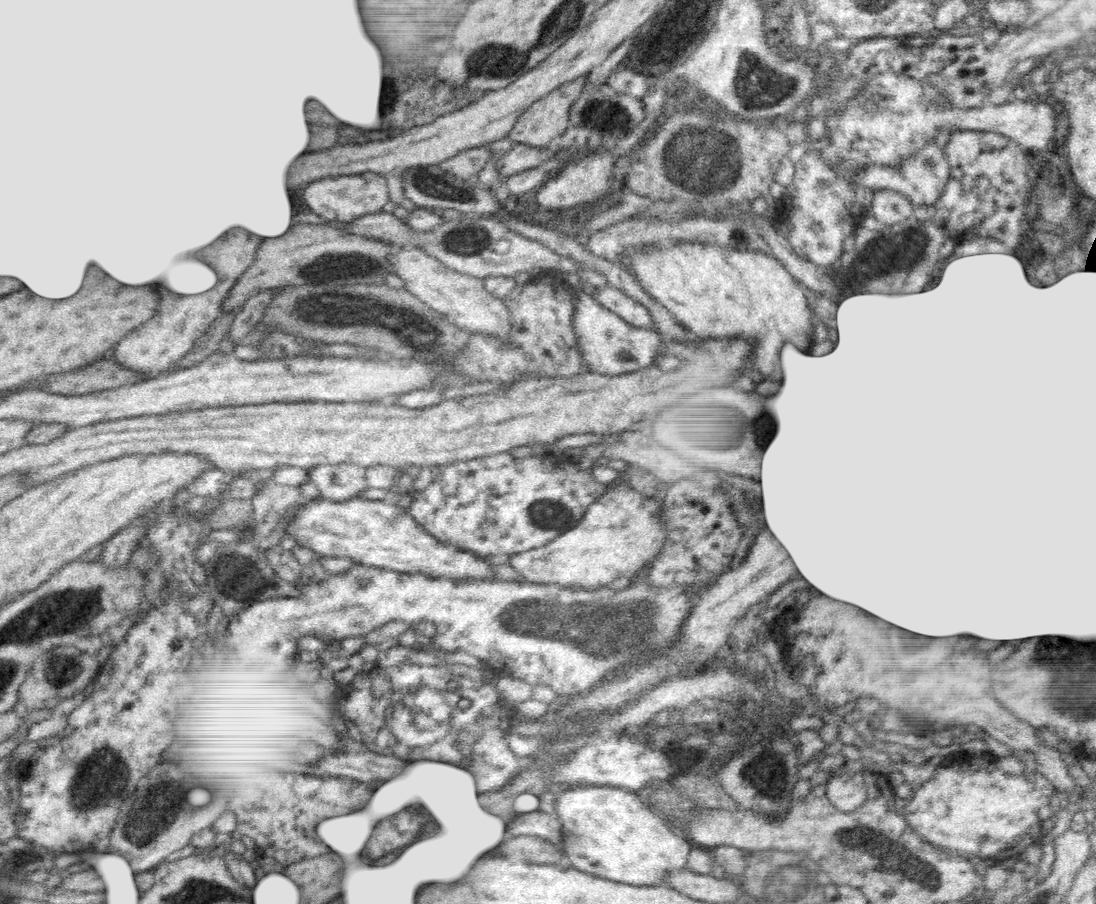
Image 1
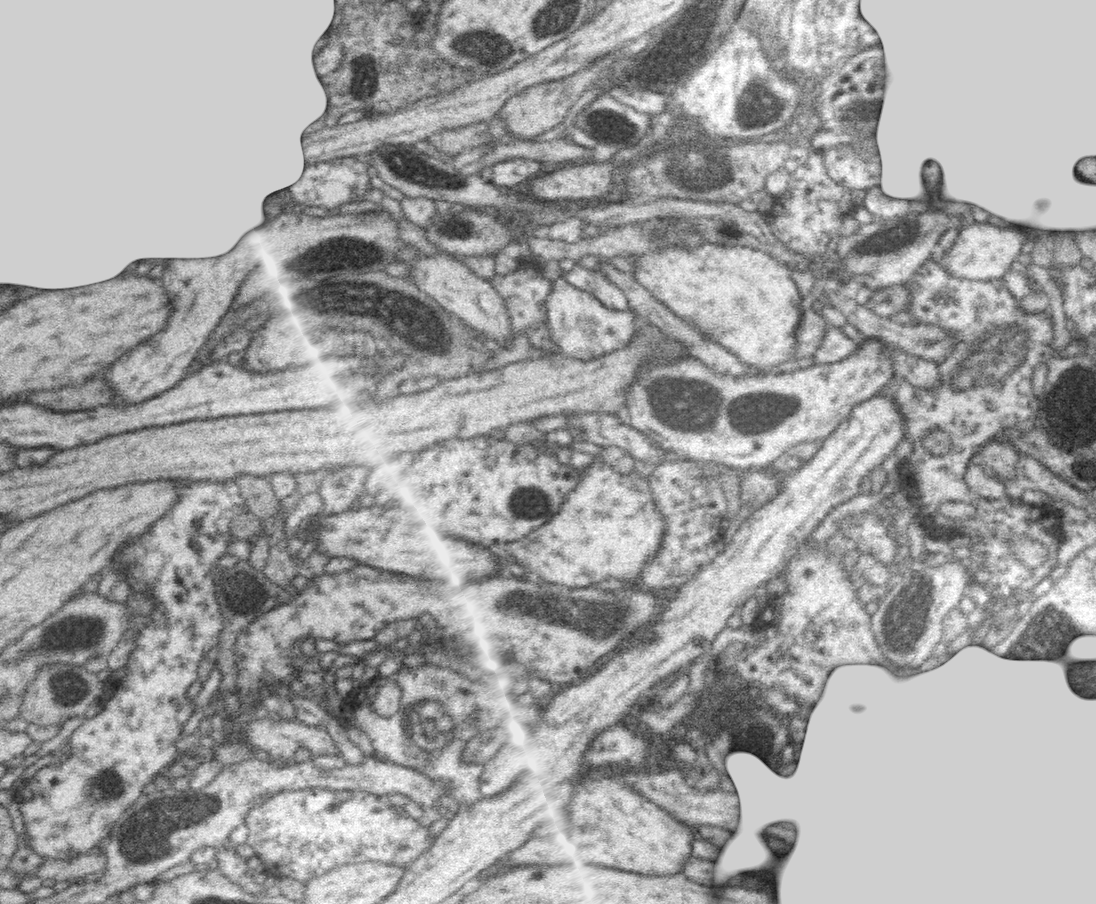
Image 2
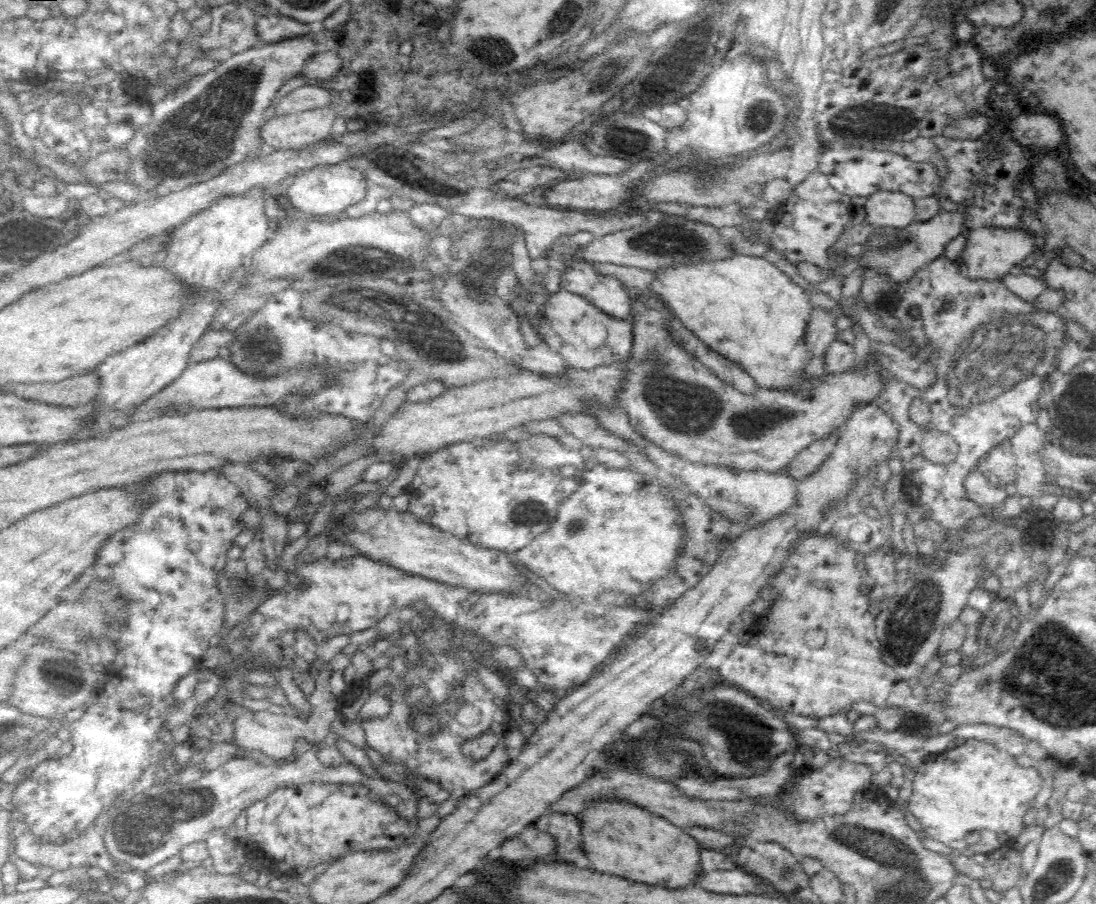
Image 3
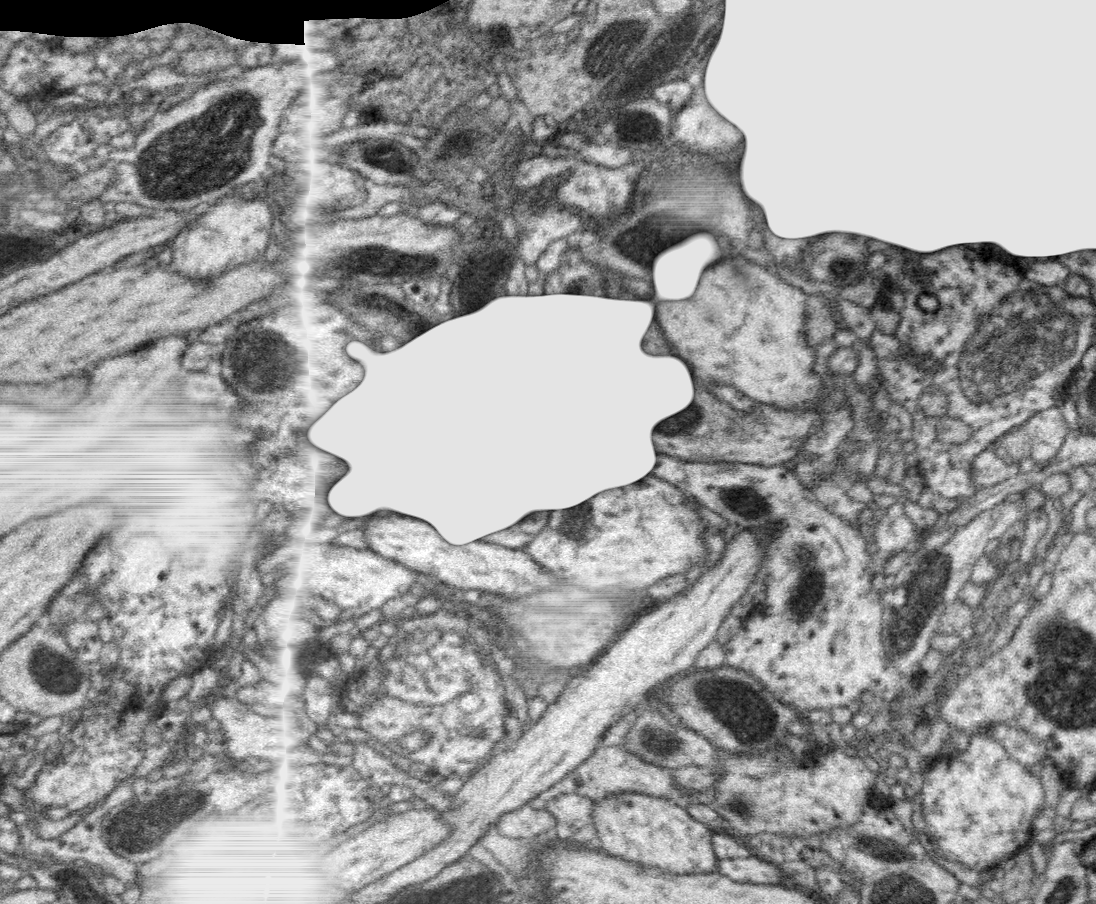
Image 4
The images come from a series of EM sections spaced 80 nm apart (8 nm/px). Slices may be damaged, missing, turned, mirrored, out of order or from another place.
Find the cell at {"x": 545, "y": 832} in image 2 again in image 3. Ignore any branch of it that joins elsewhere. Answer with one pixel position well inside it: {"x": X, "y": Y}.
{"x": 566, "y": 829}

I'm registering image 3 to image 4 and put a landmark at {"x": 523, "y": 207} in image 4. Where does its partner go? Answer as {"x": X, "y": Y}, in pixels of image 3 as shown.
{"x": 527, "y": 209}

